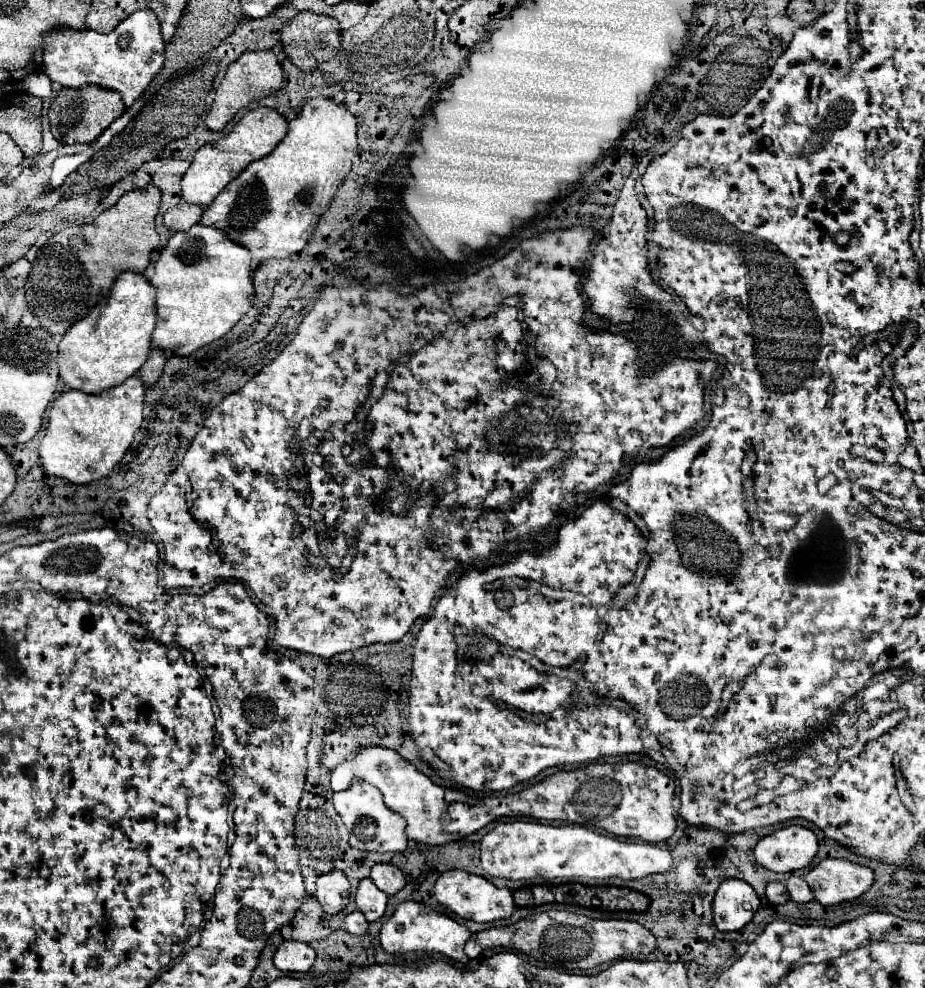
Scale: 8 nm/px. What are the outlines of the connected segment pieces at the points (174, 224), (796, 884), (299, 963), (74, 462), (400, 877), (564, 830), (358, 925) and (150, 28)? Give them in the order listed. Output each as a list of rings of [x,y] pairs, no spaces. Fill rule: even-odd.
[[[182,201],[164,213],[164,225],[170,227],[172,231],[186,231],[192,225],[196,225],[200,217],[202,217],[202,207]]]
[[[792,875],[788,881],[786,881],[786,887],[788,887],[788,893],[790,893],[790,901],[796,901],[796,903],[808,903],[812,901],[812,891],[808,887],[808,883],[804,881],[804,877],[798,877],[798,875]]]
[[[286,941],[274,955],[274,965],[280,971],[308,971],[316,959],[316,951],[308,943]]]
[[[136,375],[118,387],[96,395],[88,395],[78,389],[60,393],[52,403],[46,435],[40,443],[40,459],[44,469],[50,475],[64,477],[72,483],[90,483],[108,477],[122,461],[142,425],[144,393],[146,387]]]
[[[378,863],[372,867],[370,879],[374,881],[374,885],[378,889],[382,889],[386,895],[394,895],[398,893],[404,885],[406,885],[406,877],[404,873],[396,867],[396,865],[386,865],[386,863]]]
[[[536,821],[498,823],[480,843],[480,861],[488,875],[506,879],[642,879],[652,873],[666,873],[672,867],[670,851],[656,844],[618,841],[582,825],[552,827]]]
[[[354,911],[354,913],[348,913],[346,919],[344,919],[344,927],[348,933],[352,935],[364,935],[366,929],[368,929],[368,921],[364,919],[364,915],[360,911]]]
[[[150,9],[136,11],[128,19],[124,19],[110,35],[100,35],[98,31],[72,31],[72,29],[56,29],[46,35],[44,49],[44,73],[50,81],[62,87],[84,87],[98,85],[104,89],[118,91],[126,107],[130,107],[150,85],[164,63],[164,39],[160,31],[160,23]]]

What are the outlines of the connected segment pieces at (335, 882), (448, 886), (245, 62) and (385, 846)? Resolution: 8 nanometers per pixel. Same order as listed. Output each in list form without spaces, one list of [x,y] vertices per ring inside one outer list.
[[[330,871],[318,877],[316,897],[328,915],[340,913],[348,905],[350,883],[342,871]]]
[[[452,869],[446,871],[438,877],[436,887],[434,887],[436,899],[452,913],[456,913],[462,919],[472,919],[478,923],[490,923],[490,921],[498,921],[498,919],[508,919],[514,911],[514,899],[512,899],[512,891],[510,889],[498,889],[496,885],[492,885],[488,879],[480,877],[480,875],[472,875],[460,869]]]
[[[246,51],[238,61],[234,61],[228,67],[226,77],[216,91],[214,105],[212,105],[210,113],[206,115],[206,127],[210,131],[222,131],[226,127],[226,123],[234,117],[236,111],[250,105],[252,101],[260,101],[262,97],[266,97],[272,91],[278,91],[282,87],[282,75],[284,75],[284,71],[272,51]]]
[[[354,781],[350,783],[348,789],[334,793],[334,807],[338,811],[338,815],[342,817],[342,823],[348,827],[350,831],[350,839],[348,843],[354,849],[362,849],[362,851],[388,851],[388,853],[398,853],[404,851],[408,845],[408,837],[406,837],[406,821],[402,819],[402,815],[390,811],[384,801],[382,801],[382,793],[362,781]]]

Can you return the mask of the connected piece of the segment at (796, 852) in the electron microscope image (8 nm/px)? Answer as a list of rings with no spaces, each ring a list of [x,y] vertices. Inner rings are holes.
[[[784,827],[762,837],[754,855],[756,861],[774,873],[790,873],[810,865],[818,851],[818,839],[810,829]]]

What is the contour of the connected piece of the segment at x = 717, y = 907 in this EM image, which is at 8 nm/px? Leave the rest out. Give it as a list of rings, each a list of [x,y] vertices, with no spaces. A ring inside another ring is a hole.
[[[726,879],[714,897],[714,923],[720,931],[746,927],[760,907],[754,889],[742,879]]]

